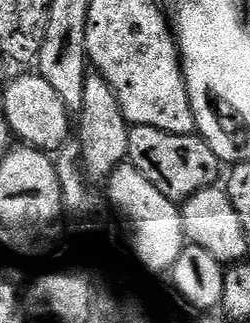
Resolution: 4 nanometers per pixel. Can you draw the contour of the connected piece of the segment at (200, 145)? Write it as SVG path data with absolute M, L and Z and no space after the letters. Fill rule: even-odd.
M133 124L129 134L129 142L132 151L138 152L146 160L144 163L156 173L160 183L174 197L188 198L199 190L214 187L220 181L217 179L221 176L222 157L215 151L213 145L200 134L193 132L177 134L168 132L159 126Z

